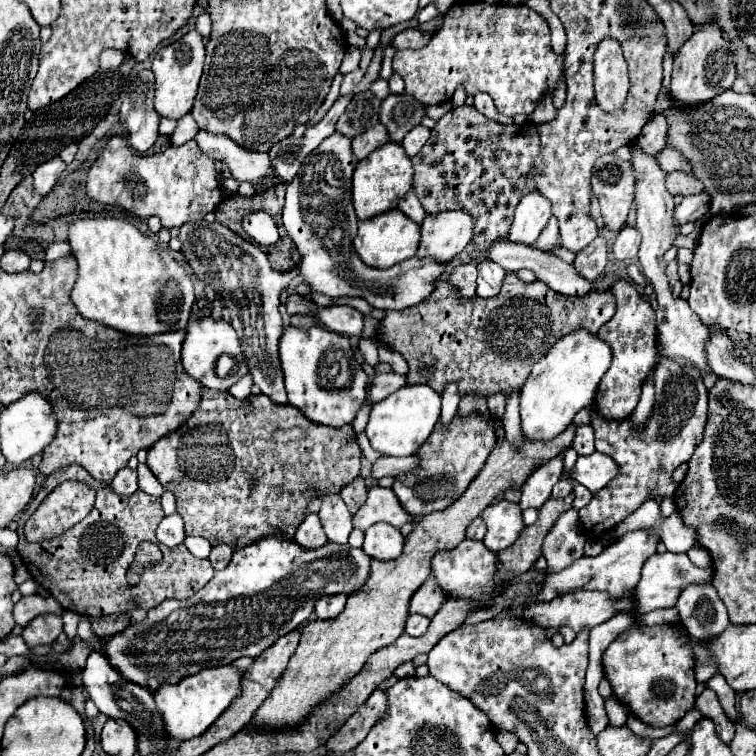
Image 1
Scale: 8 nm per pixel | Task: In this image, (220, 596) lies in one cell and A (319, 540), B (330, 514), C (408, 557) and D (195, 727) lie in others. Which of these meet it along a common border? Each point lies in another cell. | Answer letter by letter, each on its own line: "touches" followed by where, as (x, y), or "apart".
A: touches (308, 549)
B: touches (337, 544)
C: touches (365, 580)
D: touches (187, 676)

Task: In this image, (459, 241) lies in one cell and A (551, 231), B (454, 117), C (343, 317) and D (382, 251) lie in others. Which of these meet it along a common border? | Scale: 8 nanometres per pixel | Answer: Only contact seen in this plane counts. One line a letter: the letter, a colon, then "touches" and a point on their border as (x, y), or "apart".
A: apart
B: touches (463, 209)
C: apart
D: touches (419, 240)

